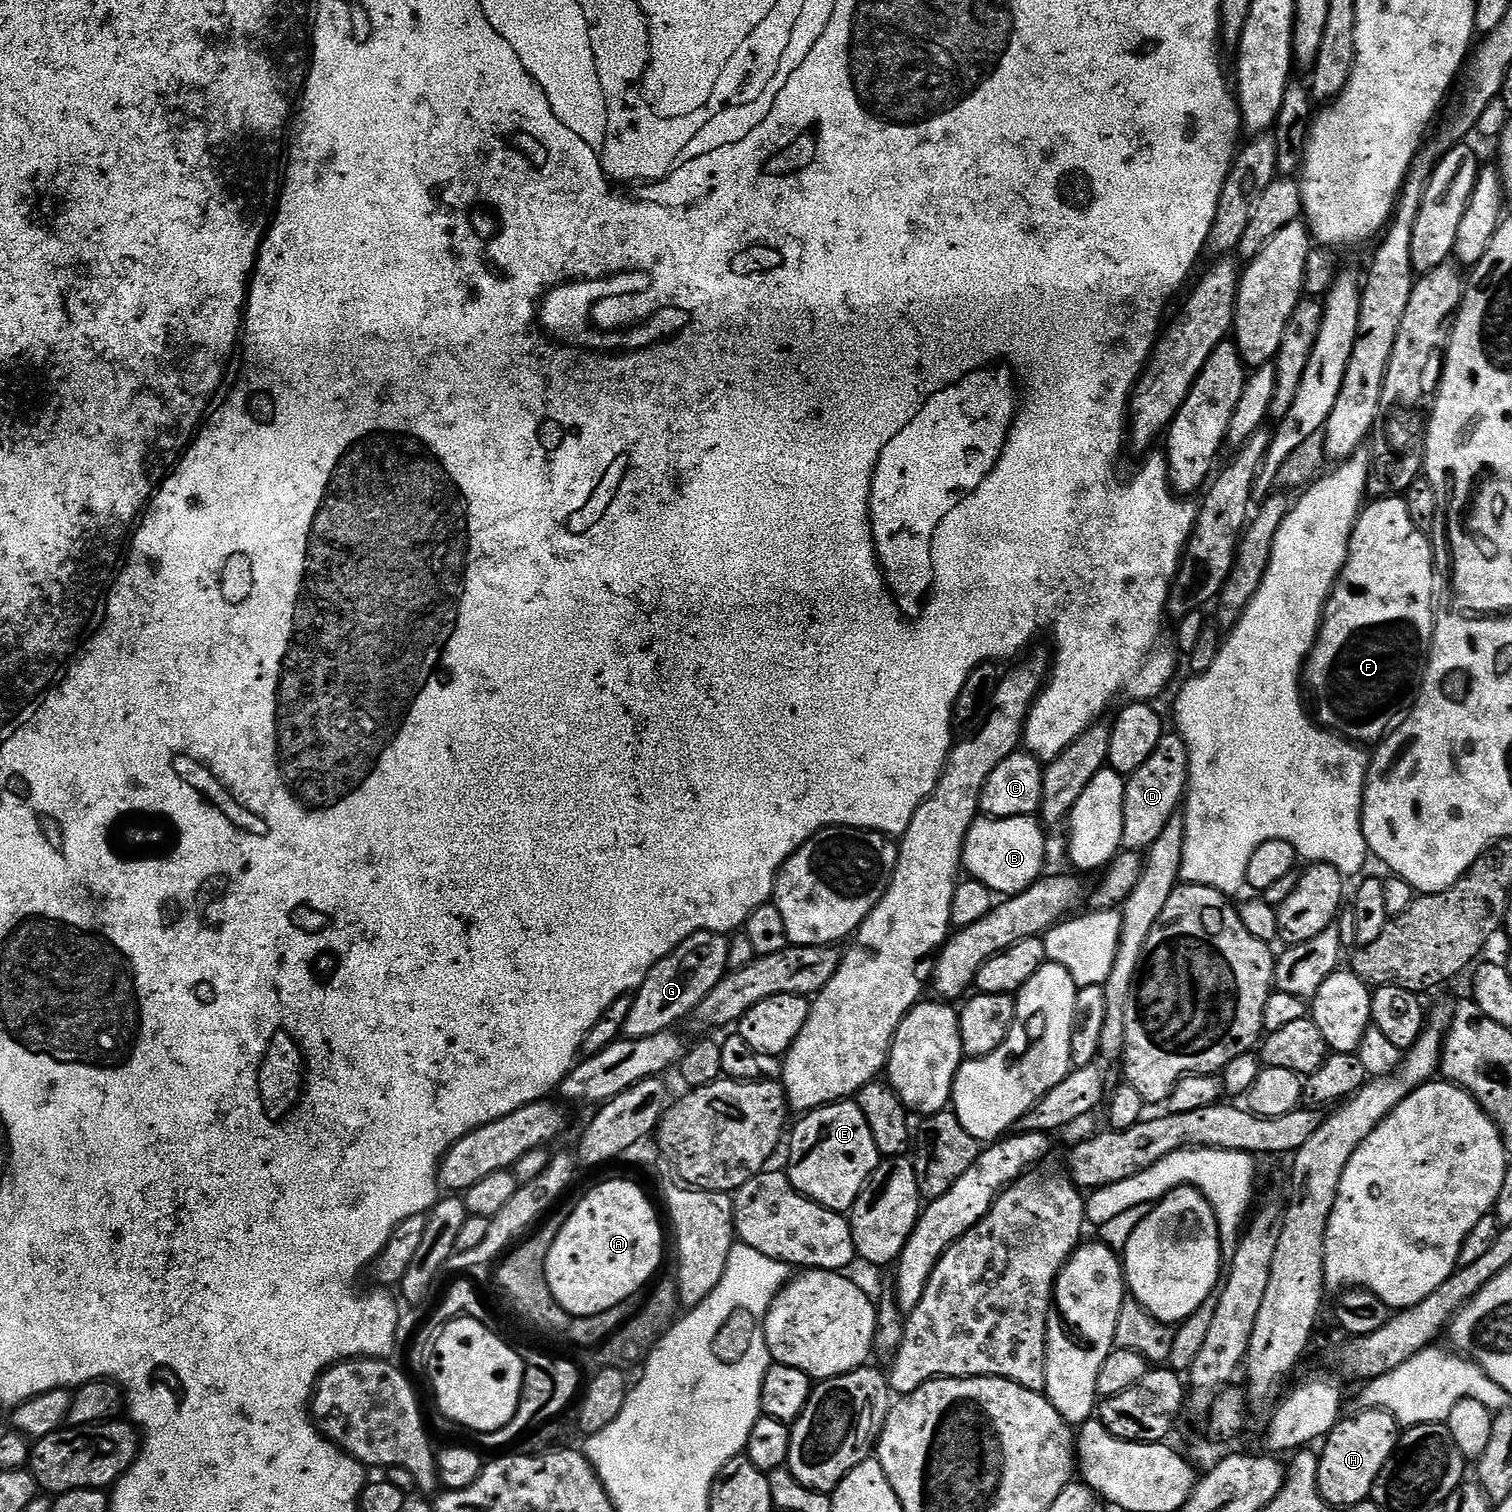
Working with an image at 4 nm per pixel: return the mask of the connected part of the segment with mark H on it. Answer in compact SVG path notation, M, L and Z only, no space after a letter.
M1365 1408L1356 1410L1353 1416L1345 1415L1340 1423L1333 1426L1332 1431L1323 1441L1322 1447L1324 1449L1319 1449L1318 1452L1320 1461L1318 1462L1318 1482L1316 1485L1321 1498L1327 1504L1333 1504L1337 1510L1346 1510L1355 1504L1365 1503L1371 1497L1372 1487L1378 1474L1382 1474L1382 1466L1386 1466L1386 1462L1394 1454L1401 1435L1402 1425L1389 1412L1381 1408Z

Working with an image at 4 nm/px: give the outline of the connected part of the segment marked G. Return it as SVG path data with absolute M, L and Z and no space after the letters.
M695 932L686 938L666 958L662 958L652 967L650 974L644 980L644 985L636 989L632 996L632 1009L626 1018L623 1035L627 1039L646 1038L650 1034L669 1031L680 1019L691 1017L692 1011L718 986L718 982L729 971L728 955L730 954L729 937L723 932Z

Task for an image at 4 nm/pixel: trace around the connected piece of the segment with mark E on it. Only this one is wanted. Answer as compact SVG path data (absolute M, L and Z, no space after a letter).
M851 1099L828 1104L824 1108L801 1115L800 1120L790 1132L792 1149L788 1152L788 1181L794 1185L802 1196L809 1196L815 1204L829 1208L831 1212L847 1213L854 1206L858 1194L867 1186L868 1180L876 1172L882 1159L878 1146L874 1142L874 1134L870 1134L870 1125L866 1122L862 1110Z

